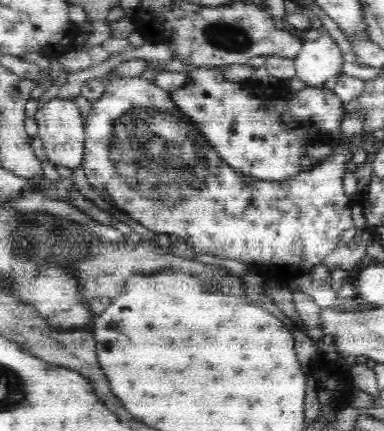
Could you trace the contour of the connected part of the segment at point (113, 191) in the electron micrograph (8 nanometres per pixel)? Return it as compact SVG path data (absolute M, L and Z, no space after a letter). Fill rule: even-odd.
M142 76L138 77L108 77L108 87L104 91L104 95L99 97L92 103L91 111L84 120L84 161L82 161L82 169L85 171L88 183L92 185L100 195L104 198L104 193L108 199L114 201L117 211L123 214L128 222L137 222L147 227L150 231L158 234L176 234L180 239L192 243L192 248L196 253L216 256L221 259L237 260L248 265L264 268L268 263L282 263L282 265L292 265L292 271L304 270L310 271L314 267L325 264L326 257L336 249L340 244L340 236L344 230L354 227L352 219L350 201L344 194L342 188L342 177L347 170L346 164L352 158L351 149L347 145L347 141L355 135L363 134L363 119L361 113L344 113L342 125L338 129L338 134L342 134L342 141L338 145L332 145L332 153L325 159L319 161L316 166L312 166L309 170L300 171L294 177L290 177L284 181L268 181L264 179L256 179L256 177L248 174L240 173L238 170L230 167L218 152L208 144L208 140L200 135L196 130L196 126L192 120L188 120L188 116L180 112L176 108L174 100L170 97L165 89L148 82Z

